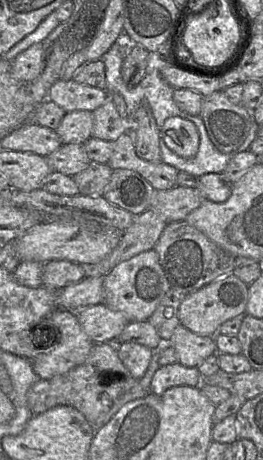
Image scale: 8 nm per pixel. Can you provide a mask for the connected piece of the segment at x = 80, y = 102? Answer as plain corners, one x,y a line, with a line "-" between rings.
60,78
51,86
47,99
62,107
66,113
74,110
93,112
105,103
108,93
74,79

